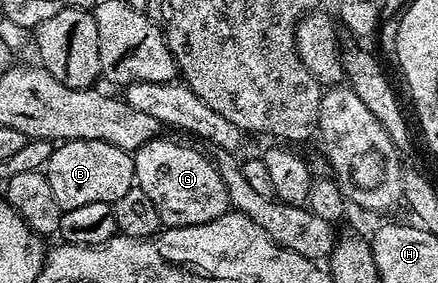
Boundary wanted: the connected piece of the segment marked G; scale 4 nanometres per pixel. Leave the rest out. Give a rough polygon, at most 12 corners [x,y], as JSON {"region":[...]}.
{"region":[[192,145],[134,154],[135,184],[161,226],[229,212],[226,183]]}

